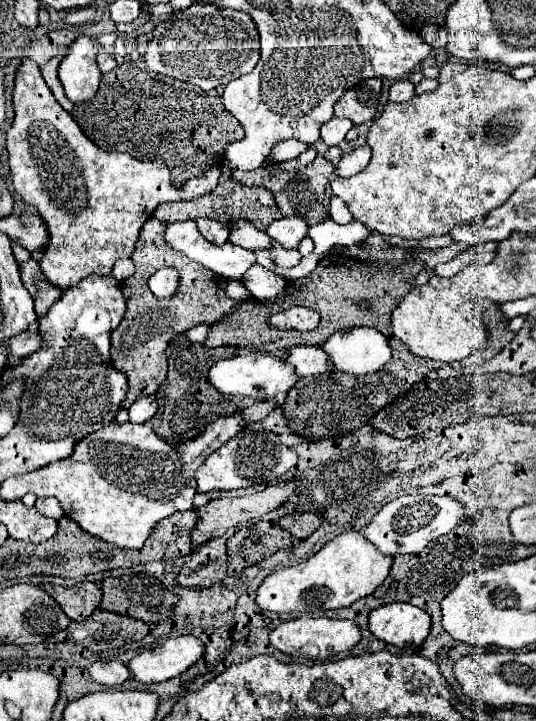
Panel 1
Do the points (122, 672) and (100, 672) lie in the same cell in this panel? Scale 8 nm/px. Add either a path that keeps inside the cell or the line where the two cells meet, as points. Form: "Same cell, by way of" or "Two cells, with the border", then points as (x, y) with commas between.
Same cell, by way of (111, 670)

